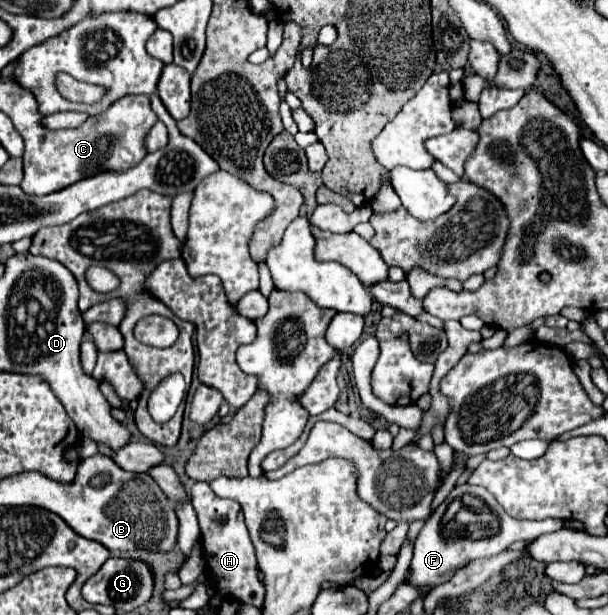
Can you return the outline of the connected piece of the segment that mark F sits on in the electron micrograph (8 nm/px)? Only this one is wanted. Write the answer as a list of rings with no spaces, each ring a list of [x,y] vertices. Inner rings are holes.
[[[459,485],[455,487],[453,491],[446,497],[446,499],[433,511],[433,515],[425,521],[423,529],[419,531],[419,537],[413,545],[413,561],[411,561],[411,579],[409,583],[411,585],[439,585],[439,583],[445,583],[449,581],[449,577],[465,567],[469,561],[473,559],[481,559],[481,557],[491,557],[491,555],[497,555],[501,551],[505,551],[511,543],[515,541],[529,541],[529,539],[537,539],[539,535],[543,533],[553,533],[563,527],[563,521],[559,519],[544,519],[540,521],[519,521],[519,519],[513,519],[511,515],[505,513],[505,509],[495,501],[495,497],[483,489],[483,487],[477,487],[477,485]],[[463,493],[471,493],[471,495],[477,495],[477,497],[485,497],[485,503],[489,505],[489,509],[493,513],[497,513],[499,521],[501,521],[501,531],[497,535],[491,535],[491,537],[483,537],[483,539],[471,539],[471,537],[459,537],[459,539],[445,539],[443,533],[441,533],[441,517],[445,513],[445,509],[450,502],[455,498],[460,498]]]

